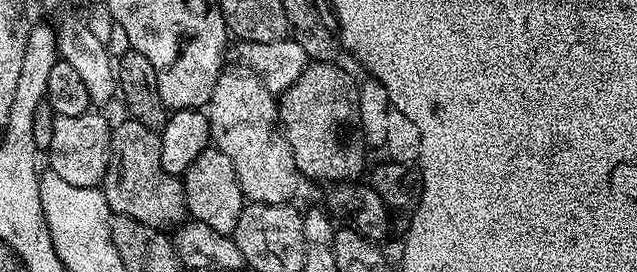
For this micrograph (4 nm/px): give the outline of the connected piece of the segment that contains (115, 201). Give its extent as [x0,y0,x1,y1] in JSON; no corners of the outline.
[102,121,188,230]

